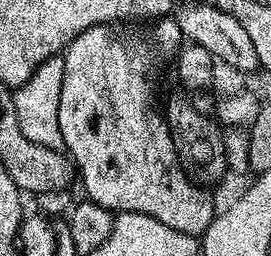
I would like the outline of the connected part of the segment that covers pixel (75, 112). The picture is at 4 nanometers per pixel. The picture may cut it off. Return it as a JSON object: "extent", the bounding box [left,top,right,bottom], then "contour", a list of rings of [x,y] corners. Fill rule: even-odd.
{"extent":[60,18,216,238],"contour":[[[157,18],[151,23],[136,23],[134,27],[93,25],[84,30],[66,47],[64,80],[60,91],[60,131],[63,148],[74,162],[85,196],[113,212],[146,214],[169,228],[188,236],[201,238],[216,216],[214,201],[205,188],[199,187],[179,163],[165,114],[156,101],[151,77],[157,75],[164,59],[170,60],[184,43],[177,18]]]}

